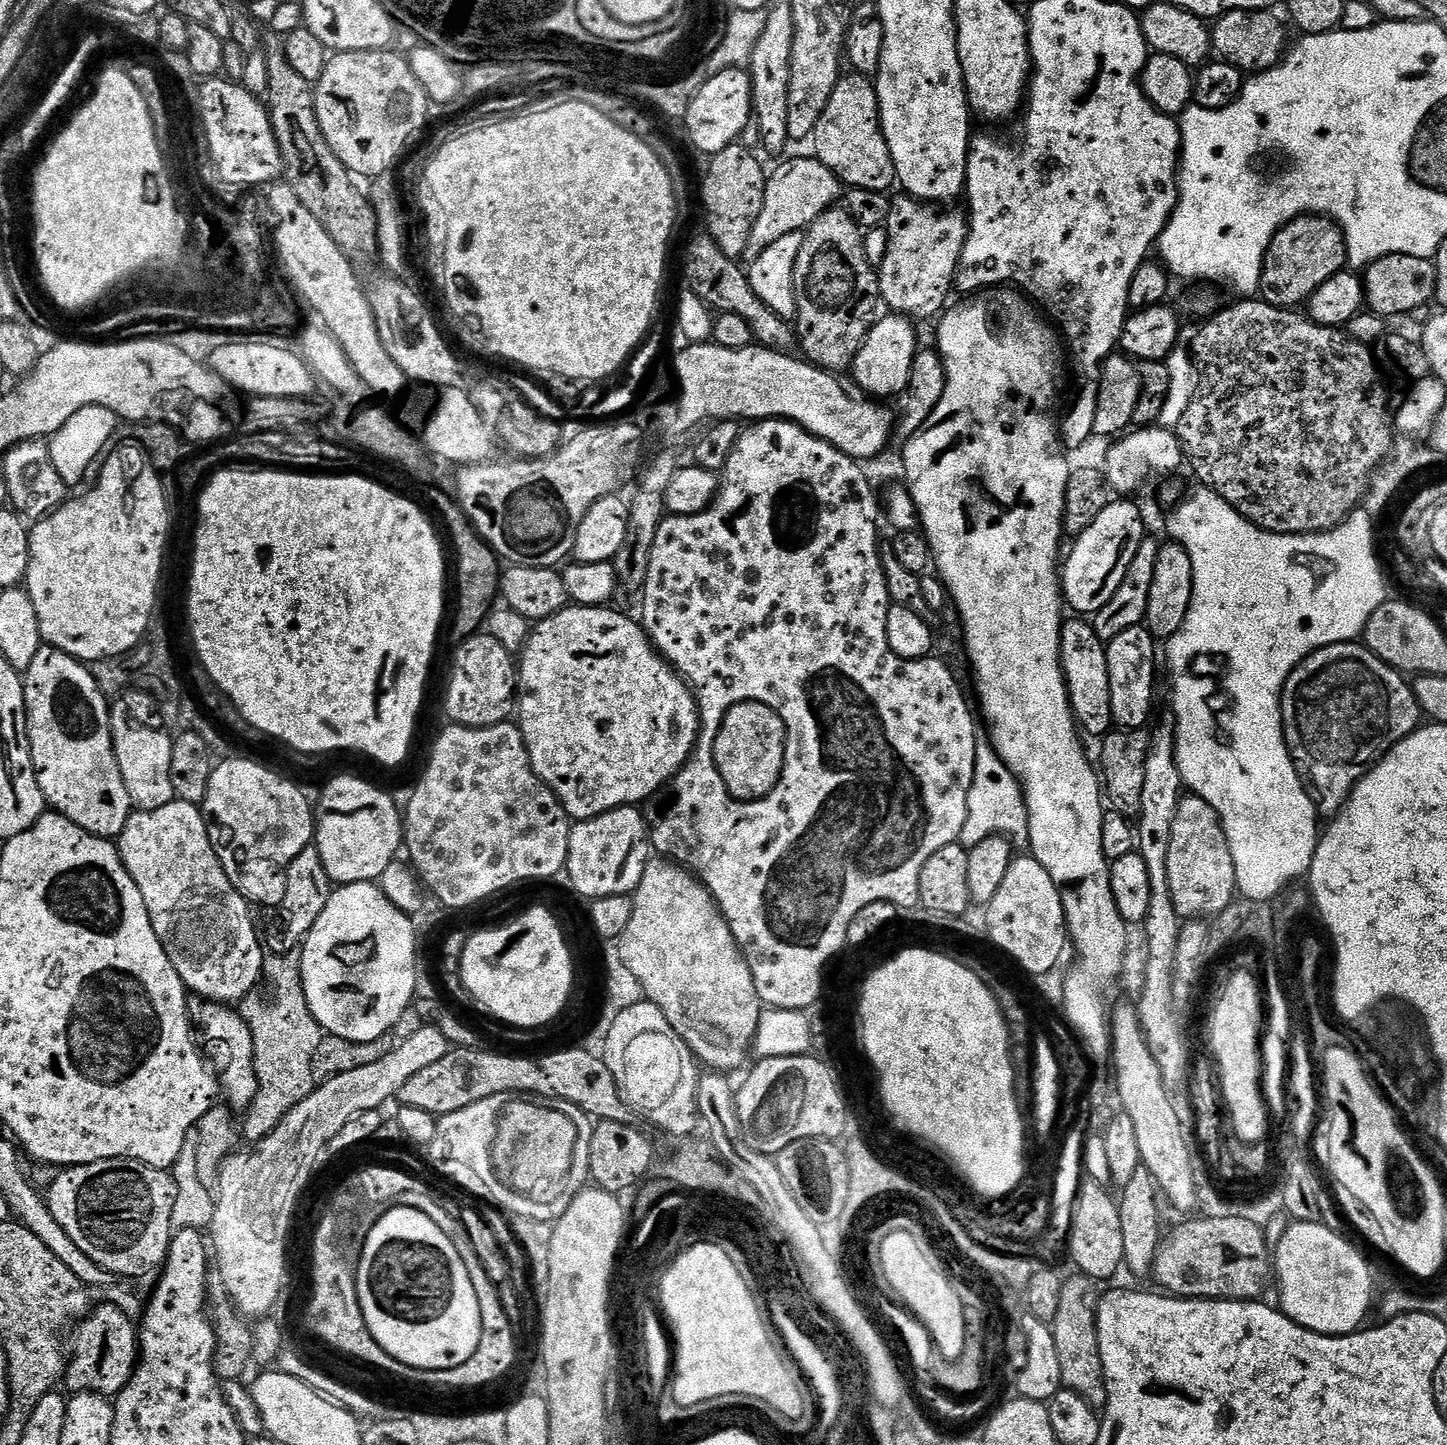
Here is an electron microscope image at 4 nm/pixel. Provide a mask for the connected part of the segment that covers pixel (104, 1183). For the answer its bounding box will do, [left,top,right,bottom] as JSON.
[46,1162,176,1278]

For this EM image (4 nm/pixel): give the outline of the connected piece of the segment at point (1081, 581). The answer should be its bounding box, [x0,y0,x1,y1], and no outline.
[1062,499,1146,614]

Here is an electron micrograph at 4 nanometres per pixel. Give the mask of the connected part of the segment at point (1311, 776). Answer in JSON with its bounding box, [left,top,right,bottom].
[1280,642,1421,817]

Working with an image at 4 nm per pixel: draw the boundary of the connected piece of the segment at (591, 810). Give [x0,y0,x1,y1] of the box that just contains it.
[514,606,700,822]

